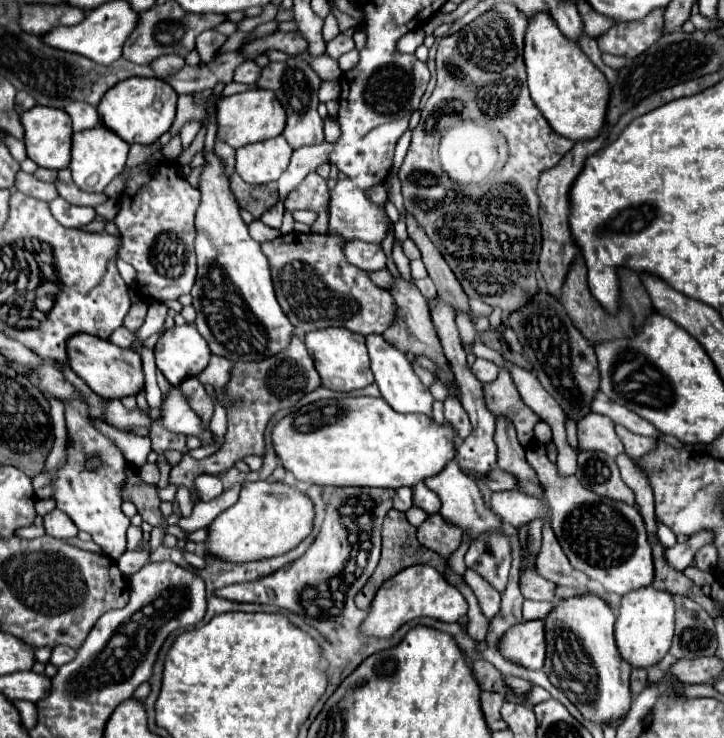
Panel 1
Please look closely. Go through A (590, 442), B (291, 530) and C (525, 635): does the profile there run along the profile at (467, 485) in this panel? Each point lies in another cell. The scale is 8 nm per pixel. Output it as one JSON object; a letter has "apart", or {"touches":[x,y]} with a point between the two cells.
{"A":"apart","B":"apart","C":"apart"}

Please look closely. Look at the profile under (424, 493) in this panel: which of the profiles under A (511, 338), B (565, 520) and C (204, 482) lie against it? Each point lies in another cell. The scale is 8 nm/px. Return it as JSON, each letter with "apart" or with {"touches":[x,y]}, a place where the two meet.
{"A":"apart","B":"apart","C":"apart"}

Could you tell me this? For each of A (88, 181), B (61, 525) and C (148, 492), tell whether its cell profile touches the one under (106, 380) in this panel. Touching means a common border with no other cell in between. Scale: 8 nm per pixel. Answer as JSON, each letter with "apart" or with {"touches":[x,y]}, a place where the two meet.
{"A":"apart","B":"apart","C":"apart"}

